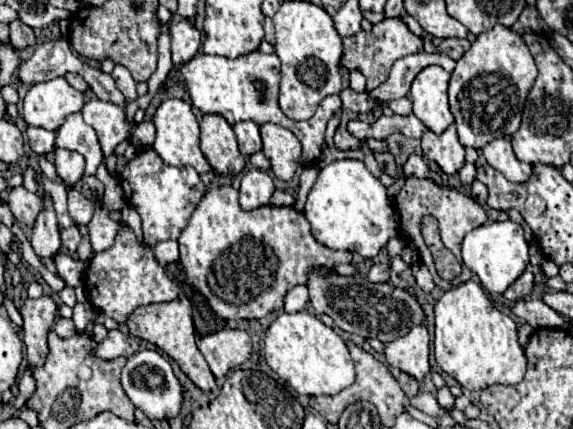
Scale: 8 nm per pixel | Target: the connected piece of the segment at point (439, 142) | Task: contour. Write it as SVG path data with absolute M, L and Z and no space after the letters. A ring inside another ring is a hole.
M451 124L443 134L425 130L423 138L421 138L421 146L423 146L423 156L427 160L439 164L439 168L447 176L457 174L461 170L461 166L465 164L465 148L461 146L461 142L457 138L455 124Z

